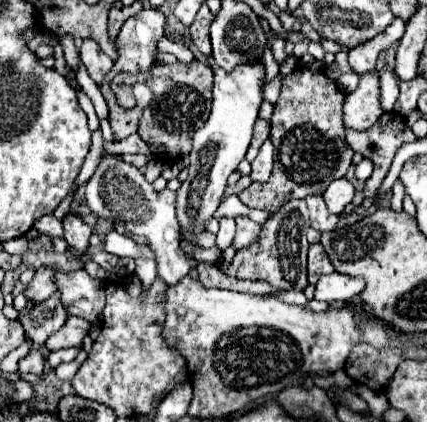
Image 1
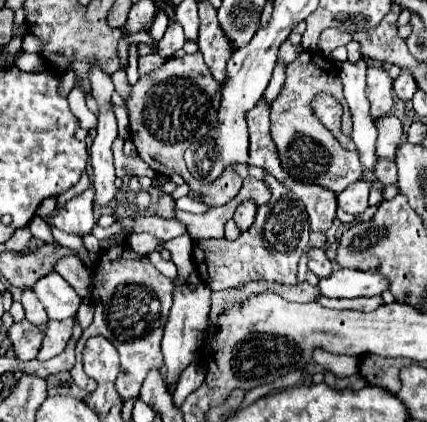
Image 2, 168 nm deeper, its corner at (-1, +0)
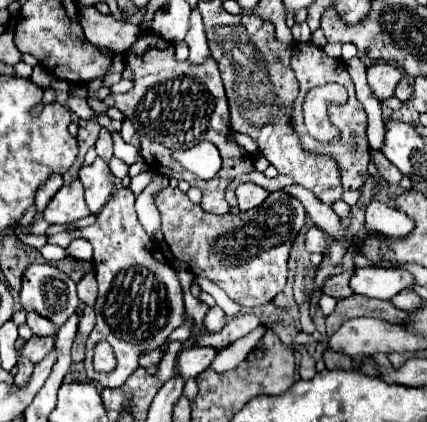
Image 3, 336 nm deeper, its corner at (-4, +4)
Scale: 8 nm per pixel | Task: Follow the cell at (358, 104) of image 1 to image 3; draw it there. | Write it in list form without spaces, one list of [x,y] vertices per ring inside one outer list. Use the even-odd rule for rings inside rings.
[[[377,62],[367,68],[367,80],[377,100],[391,98],[401,78],[403,74],[393,64],[387,64],[387,62]]]

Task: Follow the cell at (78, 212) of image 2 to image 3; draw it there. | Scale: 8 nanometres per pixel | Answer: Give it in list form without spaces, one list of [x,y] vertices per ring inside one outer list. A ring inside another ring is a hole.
[[[81,180],[71,182],[69,186],[63,186],[49,202],[49,206],[43,212],[43,218],[49,224],[59,224],[59,226],[67,226],[71,222],[77,222],[85,216],[89,216],[89,208],[83,196],[85,188],[81,184]]]

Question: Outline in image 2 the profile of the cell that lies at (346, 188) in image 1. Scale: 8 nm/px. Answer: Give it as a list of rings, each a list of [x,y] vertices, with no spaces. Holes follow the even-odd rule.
[[[364,180],[354,182],[342,194],[338,194],[338,206],[354,216],[360,216],[368,208],[368,190],[370,190],[368,182]]]

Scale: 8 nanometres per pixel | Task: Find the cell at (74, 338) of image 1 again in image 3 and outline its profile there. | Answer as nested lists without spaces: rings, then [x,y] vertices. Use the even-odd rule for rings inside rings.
[[[31,336],[31,338],[27,340],[27,344],[23,346],[21,354],[27,356],[27,358],[31,358],[33,364],[37,364],[37,362],[41,362],[47,354],[51,354],[53,342],[55,342],[55,338],[51,338],[51,336]]]

